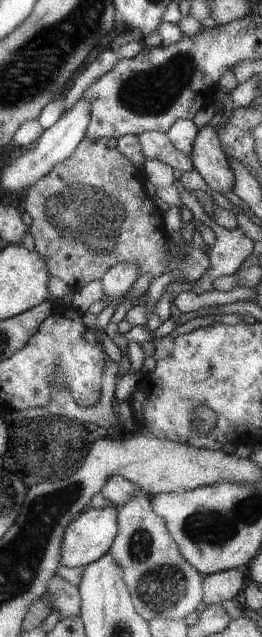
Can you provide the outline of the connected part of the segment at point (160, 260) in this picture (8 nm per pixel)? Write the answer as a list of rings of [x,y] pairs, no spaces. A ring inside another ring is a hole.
[[[83,137],[71,155],[55,163],[41,179],[29,183],[23,209],[31,217],[28,232],[33,236],[34,250],[43,257],[49,275],[63,281],[73,292],[90,281],[100,280],[105,271],[117,263],[133,263],[139,267],[139,275],[145,273],[151,280],[166,271],[177,271],[183,281],[196,282],[210,266],[208,253],[194,243],[181,245],[177,255],[167,249],[169,239],[163,227],[162,212],[143,191],[144,178],[138,169],[119,153],[116,145],[116,138],[89,141]]]

